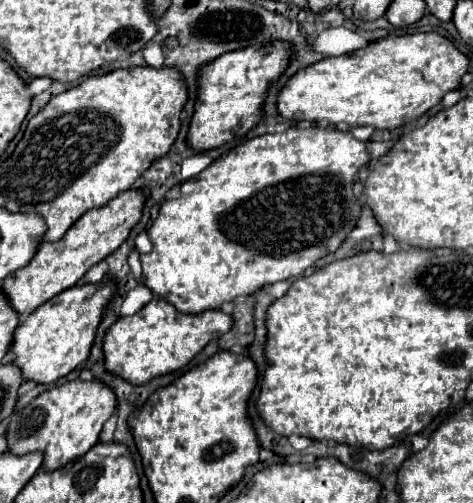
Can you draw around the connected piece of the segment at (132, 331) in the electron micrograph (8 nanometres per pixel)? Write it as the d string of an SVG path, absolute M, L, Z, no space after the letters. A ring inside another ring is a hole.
M152 300L140 312L132 316L122 316L104 338L104 360L106 368L128 380L130 384L146 384L156 376L164 376L184 368L202 352L202 348L226 334L234 324L230 314L222 310L208 310L200 316L188 316L176 312L166 300Z

